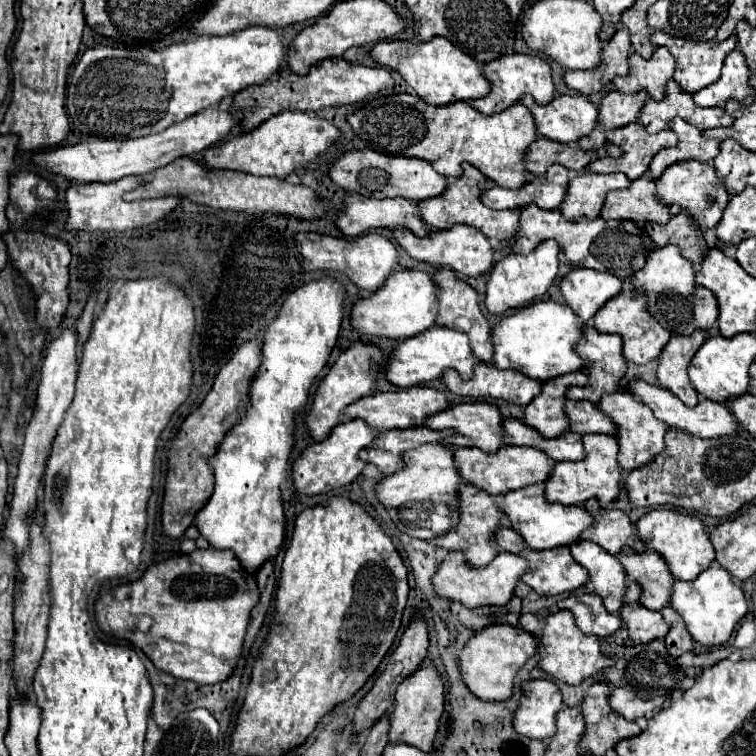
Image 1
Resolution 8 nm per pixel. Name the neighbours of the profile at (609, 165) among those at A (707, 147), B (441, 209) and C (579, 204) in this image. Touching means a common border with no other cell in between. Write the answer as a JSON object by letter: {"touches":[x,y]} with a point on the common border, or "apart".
{"A":{"touches":[665,148]},"B":"apart","C":{"touches":[611,172]}}

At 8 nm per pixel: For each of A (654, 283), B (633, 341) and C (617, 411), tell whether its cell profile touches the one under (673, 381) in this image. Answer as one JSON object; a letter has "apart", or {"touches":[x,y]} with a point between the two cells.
{"A":{"touches":[691,333]},"B":{"touches":[663,347]},"C":"apart"}

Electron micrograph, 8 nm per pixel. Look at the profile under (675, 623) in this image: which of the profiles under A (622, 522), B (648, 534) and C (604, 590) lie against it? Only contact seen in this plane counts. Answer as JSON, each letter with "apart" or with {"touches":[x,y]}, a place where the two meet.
{"A":"apart","B":"apart","C":"apart"}

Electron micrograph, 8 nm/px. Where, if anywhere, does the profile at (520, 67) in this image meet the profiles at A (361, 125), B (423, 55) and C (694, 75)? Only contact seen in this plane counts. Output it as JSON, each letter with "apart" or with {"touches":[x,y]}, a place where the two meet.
{"A":{"touches":[491,114]},"B":{"touches":[489,82]},"C":"apart"}

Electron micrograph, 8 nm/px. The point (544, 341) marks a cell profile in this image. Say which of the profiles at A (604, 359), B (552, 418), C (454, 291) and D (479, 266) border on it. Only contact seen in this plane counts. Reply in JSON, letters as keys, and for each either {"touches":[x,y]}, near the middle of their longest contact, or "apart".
{"A":{"touches":[579,343]},"B":{"touches":[563,374]},"C":{"touches":[493,343]},"D":"apart"}

